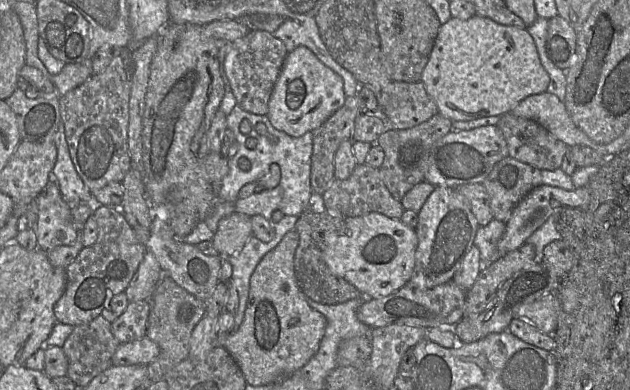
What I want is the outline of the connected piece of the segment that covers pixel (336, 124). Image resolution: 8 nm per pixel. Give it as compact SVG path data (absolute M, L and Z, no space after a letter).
M356 95L346 97L344 105L339 108L325 123L323 123L320 127L312 131L313 150L311 157L310 183L314 195L314 202L315 197L320 197L328 189L333 180L336 179L334 176L334 159L336 151L342 141L352 138L354 123L359 114L360 113L358 108L358 97Z

